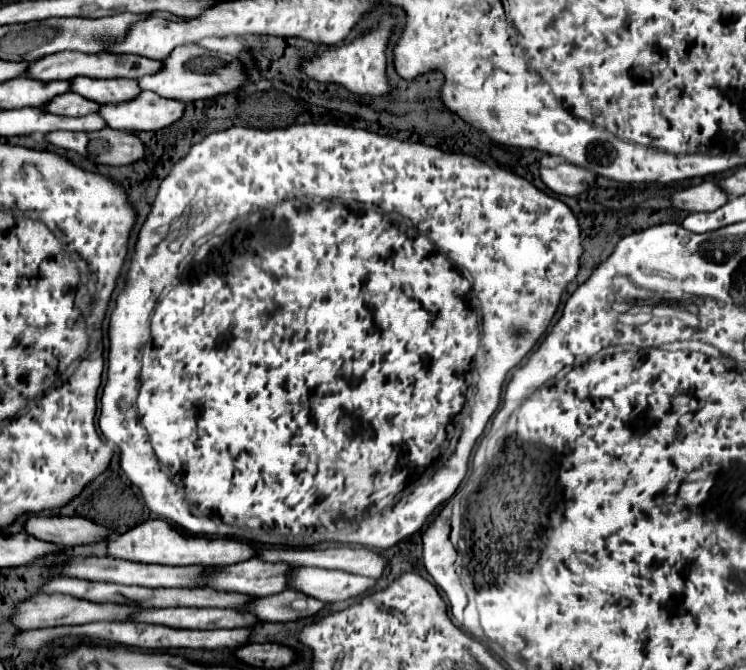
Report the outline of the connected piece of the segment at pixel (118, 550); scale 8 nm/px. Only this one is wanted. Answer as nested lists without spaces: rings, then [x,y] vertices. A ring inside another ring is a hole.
[[[147,520],[125,534],[117,536],[107,544],[109,556],[143,562],[143,564],[163,564],[163,566],[223,566],[233,562],[243,562],[253,558],[255,548],[251,544],[231,540],[231,538],[203,538],[193,536],[165,520]]]

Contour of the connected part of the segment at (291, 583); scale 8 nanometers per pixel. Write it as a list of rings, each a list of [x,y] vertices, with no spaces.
[[[293,568],[287,572],[287,588],[303,592],[321,602],[347,600],[351,596],[361,596],[373,588],[375,578],[365,578],[357,574],[347,574],[339,570],[323,568]]]

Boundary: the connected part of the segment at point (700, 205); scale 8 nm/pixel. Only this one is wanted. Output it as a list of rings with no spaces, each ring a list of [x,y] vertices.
[[[703,182],[669,196],[671,204],[685,212],[711,212],[727,202],[727,194],[713,182]]]

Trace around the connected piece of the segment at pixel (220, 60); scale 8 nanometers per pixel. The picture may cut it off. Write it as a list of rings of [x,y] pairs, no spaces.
[[[189,44],[171,50],[167,58],[163,58],[163,68],[151,76],[143,76],[137,80],[141,90],[151,90],[163,98],[173,98],[179,102],[199,100],[199,98],[213,98],[217,94],[227,94],[243,86],[245,74],[237,58],[213,50],[205,50],[201,46]]]

